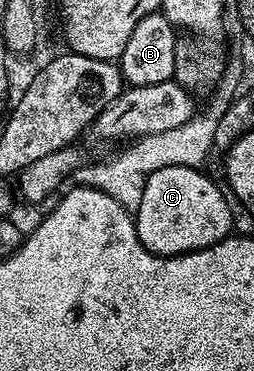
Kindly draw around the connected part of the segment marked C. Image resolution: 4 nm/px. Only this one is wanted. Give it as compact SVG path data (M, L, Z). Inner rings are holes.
M163 166L163 170L155 170L155 174L147 178L147 186L143 186L143 202L139 202L135 210L139 242L143 242L147 250L157 256L181 256L184 252L198 252L218 244L234 231L233 212L229 209L230 197L223 188L221 193L220 186L203 173L201 168Z

